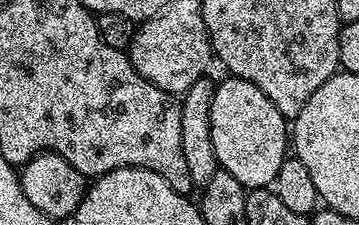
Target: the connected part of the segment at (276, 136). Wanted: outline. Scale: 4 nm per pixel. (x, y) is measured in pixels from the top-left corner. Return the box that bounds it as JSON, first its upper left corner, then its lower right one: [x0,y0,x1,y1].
[210,77,291,189]

